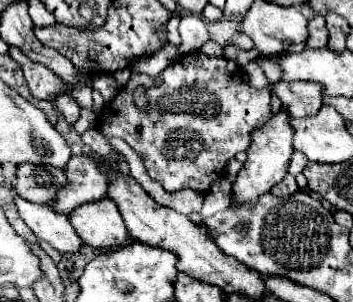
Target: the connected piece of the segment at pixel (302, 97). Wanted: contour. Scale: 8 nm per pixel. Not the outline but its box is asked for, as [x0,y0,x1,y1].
[272,80,322,118]

